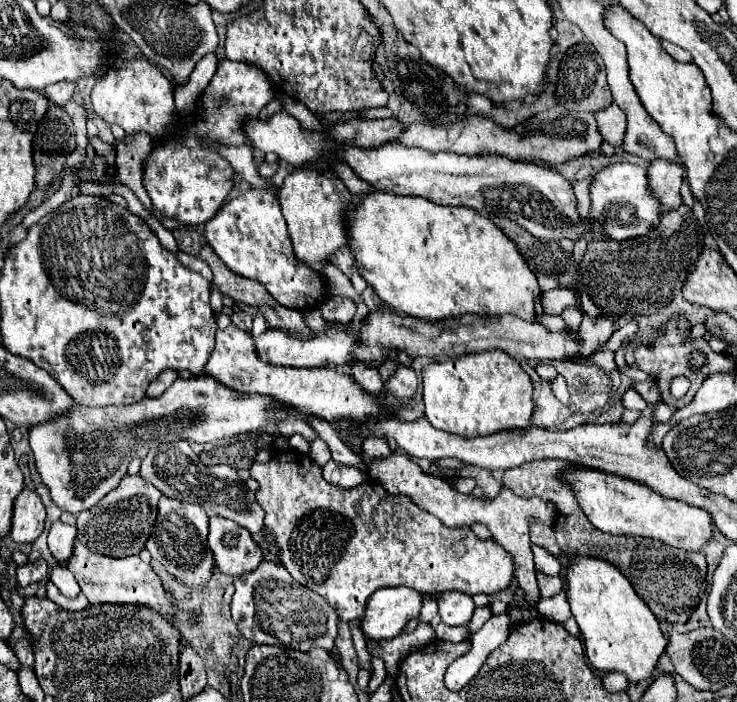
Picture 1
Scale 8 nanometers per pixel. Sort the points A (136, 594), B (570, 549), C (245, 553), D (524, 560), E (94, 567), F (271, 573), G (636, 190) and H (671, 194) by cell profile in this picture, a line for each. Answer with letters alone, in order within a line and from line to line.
A E
B
C
D
F
G
H

